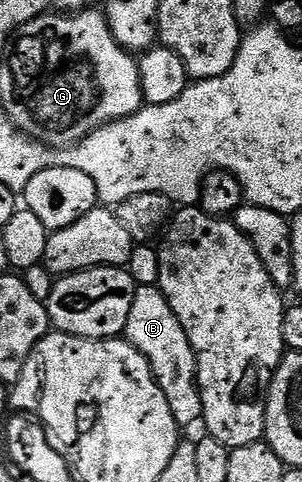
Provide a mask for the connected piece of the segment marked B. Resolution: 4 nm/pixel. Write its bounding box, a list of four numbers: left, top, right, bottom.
[125,284,203,430]

